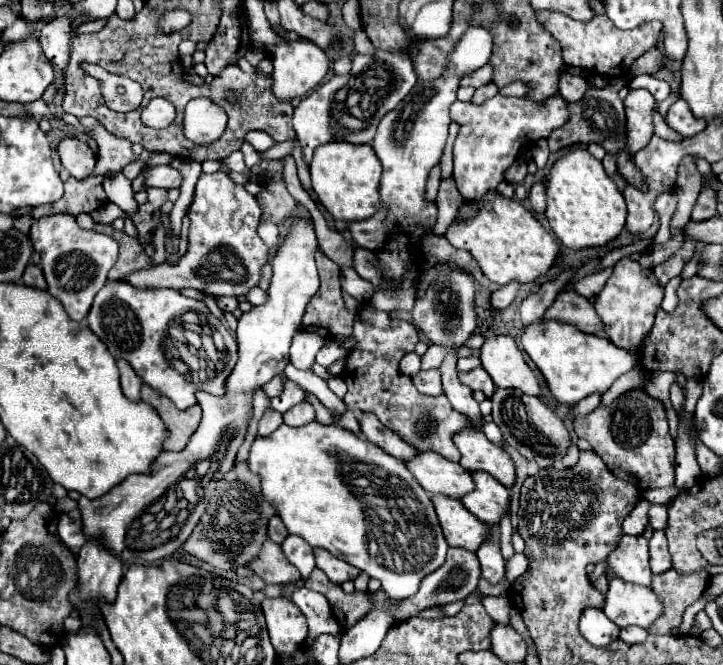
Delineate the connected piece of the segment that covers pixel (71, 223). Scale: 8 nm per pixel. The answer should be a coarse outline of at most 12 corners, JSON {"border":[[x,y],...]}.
{"border":[[75,217],[33,223],[49,293],[85,319],[117,243]]}

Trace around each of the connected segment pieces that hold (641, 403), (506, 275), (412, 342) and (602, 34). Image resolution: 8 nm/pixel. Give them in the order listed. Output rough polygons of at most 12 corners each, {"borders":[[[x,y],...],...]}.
{"borders":[[[635,387],[573,421],[615,477],[675,485],[667,413]],[[487,193],[447,241],[487,279],[547,275],[561,247],[519,201]],[[365,301],[343,379],[347,409],[373,413],[417,451],[459,461],[481,429],[445,395],[419,393],[399,359],[409,321]],[[537,11],[565,65],[607,79],[661,39],[659,21],[621,31],[607,19]]]}

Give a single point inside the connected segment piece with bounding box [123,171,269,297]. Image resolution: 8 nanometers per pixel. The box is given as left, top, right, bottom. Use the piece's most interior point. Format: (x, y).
(225, 254)

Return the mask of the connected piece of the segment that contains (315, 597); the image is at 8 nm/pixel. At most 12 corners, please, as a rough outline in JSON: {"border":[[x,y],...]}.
{"border":[[295,587],[291,599],[309,623],[307,641],[343,635],[323,595]]}

